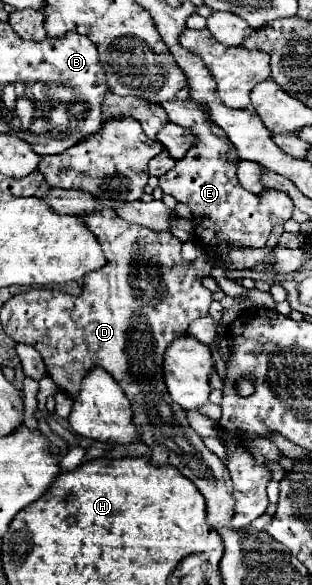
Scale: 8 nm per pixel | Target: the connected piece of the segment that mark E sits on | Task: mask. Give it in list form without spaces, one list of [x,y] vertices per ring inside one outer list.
[[[171,100],[165,102],[163,108],[173,124],[189,128],[197,138],[193,150],[189,150],[189,154],[185,154],[173,170],[159,178],[159,188],[163,194],[171,194],[177,202],[189,206],[199,246],[205,246],[203,250],[207,254],[215,252],[217,256],[229,252],[231,248],[265,248],[269,232],[277,224],[291,218],[291,198],[279,190],[263,190],[261,194],[253,194],[239,184],[237,164],[241,158],[237,158],[237,150],[229,138],[225,138],[223,130],[209,122],[201,106],[191,100]]]

